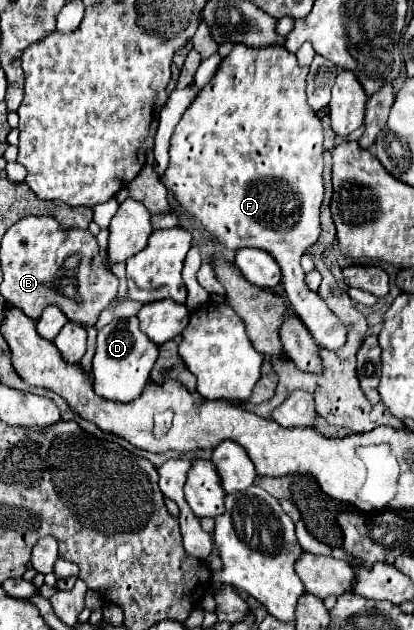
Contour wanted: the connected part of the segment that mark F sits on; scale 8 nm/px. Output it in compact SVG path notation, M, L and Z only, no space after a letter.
M235 45L221 61L215 77L199 91L195 101L183 113L171 137L169 167L163 173L163 185L175 193L181 207L203 223L219 243L229 249L257 247L275 257L283 271L283 287L287 299L309 329L313 339L323 349L339 349L347 341L347 329L327 309L319 293L307 289L301 255L317 241L321 233L319 209L323 201L323 125L315 111L307 105L305 77L307 67L297 63L297 57L281 45L253 49Z

